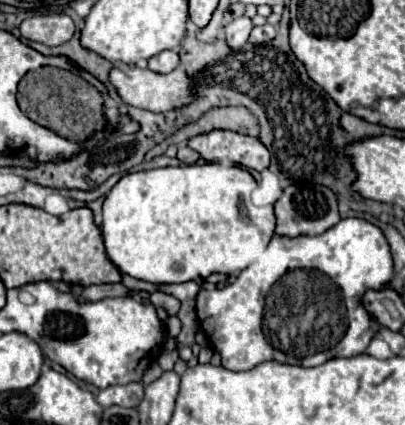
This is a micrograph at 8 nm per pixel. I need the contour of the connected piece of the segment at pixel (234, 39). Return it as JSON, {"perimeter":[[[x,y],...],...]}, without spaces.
{"perimeter":[[[240,16],[236,20],[232,20],[228,26],[226,26],[226,42],[234,48],[246,44],[248,36],[250,36],[250,30],[252,30],[252,20],[248,16]]]}

